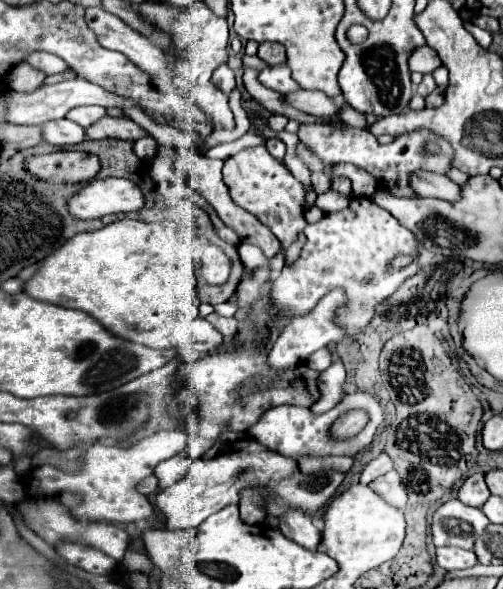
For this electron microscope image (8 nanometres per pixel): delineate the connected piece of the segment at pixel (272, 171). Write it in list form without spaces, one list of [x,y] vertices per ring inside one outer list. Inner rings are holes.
[[[265,146],[245,148],[235,156],[227,158],[223,166],[223,180],[229,186],[233,202],[237,202],[237,206],[245,208],[247,212],[253,212],[253,216],[257,216],[279,238],[283,248],[289,248],[295,242],[297,234],[307,226],[303,216],[303,184],[295,180],[287,166],[275,160],[265,150]]]

